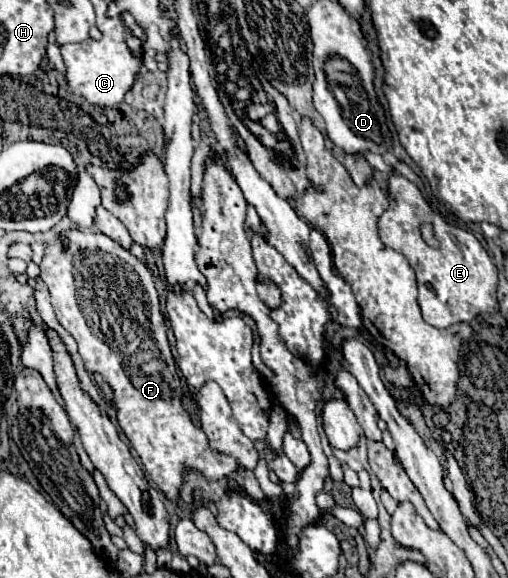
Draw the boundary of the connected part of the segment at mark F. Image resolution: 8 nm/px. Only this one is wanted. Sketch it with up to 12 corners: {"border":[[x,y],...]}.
{"border":[[99,231],[39,267],[85,369],[115,391],[143,471],[177,501],[221,479],[183,411],[149,269]]}

